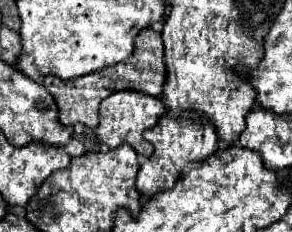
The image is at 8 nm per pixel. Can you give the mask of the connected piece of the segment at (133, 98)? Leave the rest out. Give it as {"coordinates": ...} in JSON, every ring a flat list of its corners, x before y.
{"coordinates":[[114,91,100,105,100,111,98,111,100,123,98,123,96,135,110,149,116,149,118,145,128,143,130,147,136,149,138,155,150,157,152,151,154,151,154,147,142,137,142,133,144,133,144,129,154,127,158,123,160,115,164,115,164,111,166,111,164,103,158,97,144,95,144,93,138,93,138,91]]}

